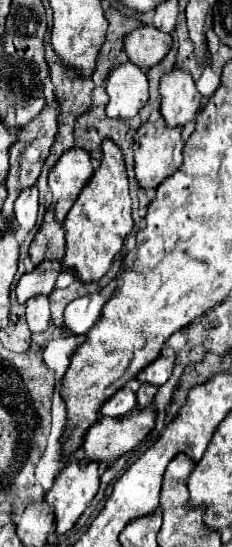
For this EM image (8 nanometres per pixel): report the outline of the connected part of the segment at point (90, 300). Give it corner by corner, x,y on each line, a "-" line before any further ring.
100,292
82,296
74,302
70,302
64,310
64,328
70,330
74,336
86,334
94,322
98,322
98,314
102,312
102,306
108,298
104,298

